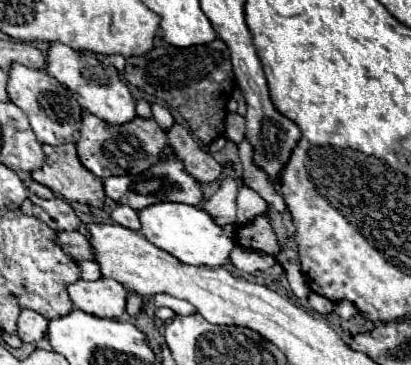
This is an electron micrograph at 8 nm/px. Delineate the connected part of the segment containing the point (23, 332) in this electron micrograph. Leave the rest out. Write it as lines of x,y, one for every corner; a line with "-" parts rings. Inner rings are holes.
24,310
18,318
18,336
22,342
38,342
48,332
48,320
34,310

